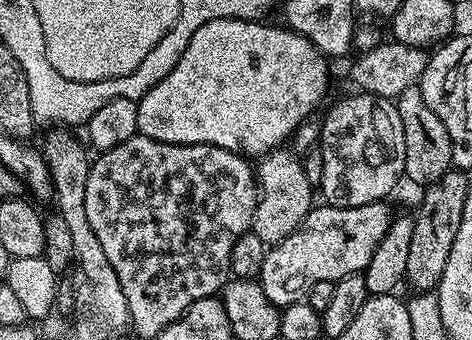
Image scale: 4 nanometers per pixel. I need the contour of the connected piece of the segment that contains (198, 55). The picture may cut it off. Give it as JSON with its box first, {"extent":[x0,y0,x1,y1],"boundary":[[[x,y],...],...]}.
{"extent":[138,18,331,150],"boundary":[[[221,18],[208,20],[208,24],[196,28],[196,36],[188,40],[180,64],[138,101],[138,133],[181,146],[201,144],[229,150],[238,146],[238,134],[250,134],[250,114],[254,114],[254,86],[246,90],[242,82],[254,82],[254,74],[302,74],[302,82],[322,82],[322,78],[331,81],[331,71],[326,67],[327,55],[285,25],[265,26],[264,23],[248,18]]]}

